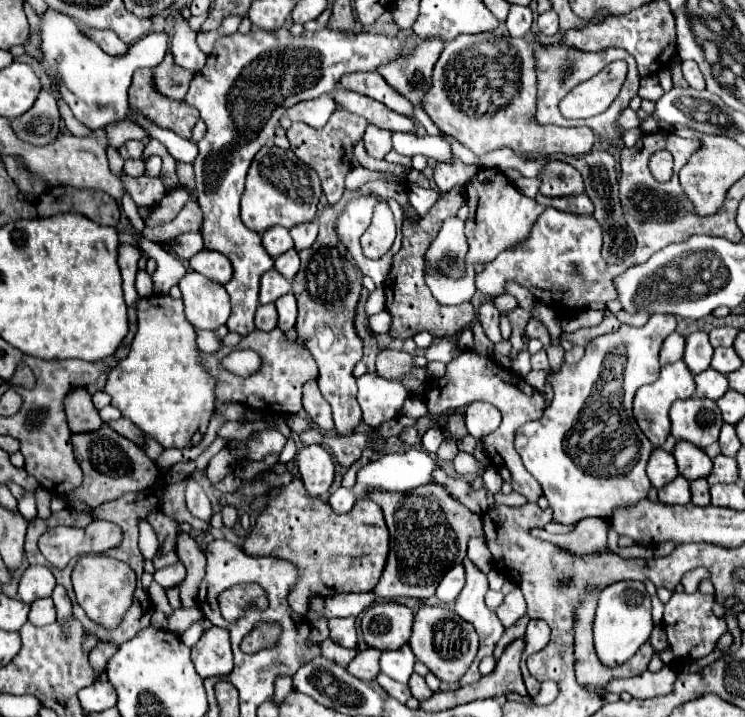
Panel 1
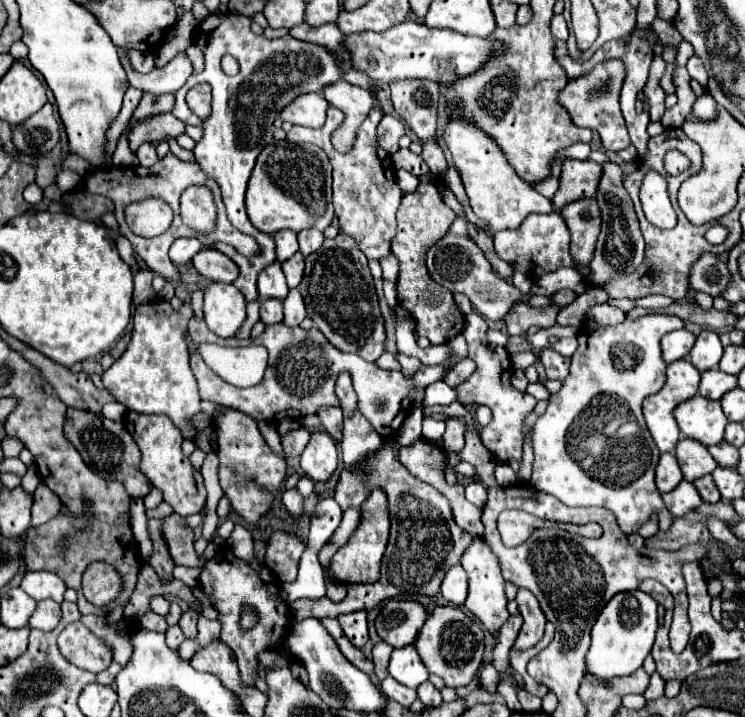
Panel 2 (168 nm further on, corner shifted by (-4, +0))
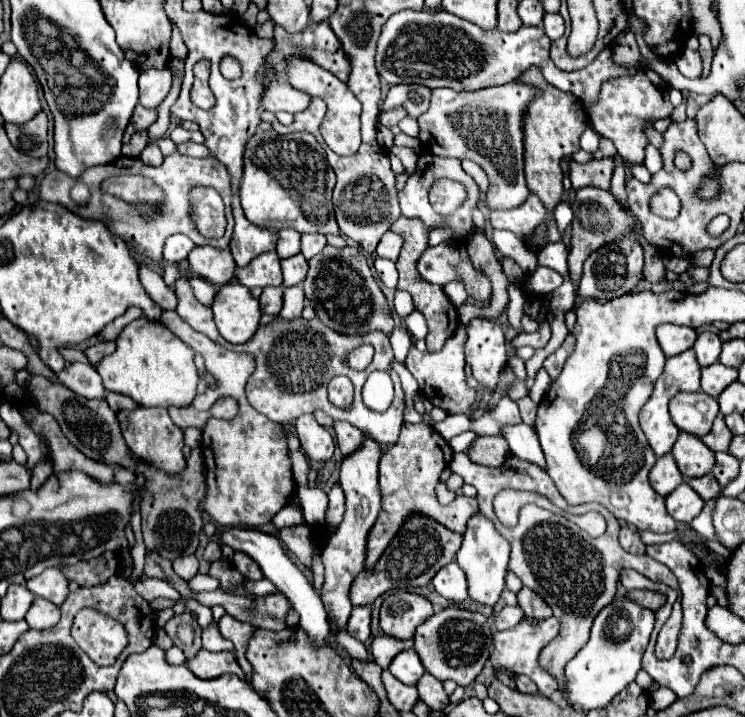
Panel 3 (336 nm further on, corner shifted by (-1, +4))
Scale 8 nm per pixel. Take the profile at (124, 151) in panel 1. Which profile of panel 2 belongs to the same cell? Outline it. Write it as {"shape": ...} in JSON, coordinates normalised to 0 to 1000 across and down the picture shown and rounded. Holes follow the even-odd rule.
{"shape":[[[191,201],[185,206],[183,218],[185,218],[188,229],[196,232],[196,234],[201,234],[201,232],[207,232],[212,226],[212,215],[209,215],[209,204],[207,201]]]}

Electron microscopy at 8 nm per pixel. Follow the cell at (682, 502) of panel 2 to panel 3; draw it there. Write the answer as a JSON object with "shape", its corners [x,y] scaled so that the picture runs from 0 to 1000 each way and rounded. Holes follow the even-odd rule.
{"shape":[[[917,672],[898,692],[893,692],[893,703],[898,717],[909,728],[925,731],[933,720],[938,720],[946,700],[938,695],[938,689],[933,689],[933,683],[922,672]]]}

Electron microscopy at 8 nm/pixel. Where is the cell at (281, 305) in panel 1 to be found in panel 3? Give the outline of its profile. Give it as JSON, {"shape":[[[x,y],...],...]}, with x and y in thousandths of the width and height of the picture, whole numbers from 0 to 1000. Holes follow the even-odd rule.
{"shape":[[[404,399],[383,402],[377,441],[380,441],[383,446],[396,446],[396,444],[401,444],[401,441],[404,441],[404,432],[407,432],[407,421],[409,421],[409,413],[407,413],[407,402],[404,402]]]}

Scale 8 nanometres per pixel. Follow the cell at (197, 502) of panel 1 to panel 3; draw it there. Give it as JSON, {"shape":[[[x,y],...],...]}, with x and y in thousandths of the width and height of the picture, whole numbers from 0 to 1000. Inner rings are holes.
{"shape":[[[181,569],[181,572],[165,572],[157,577],[160,591],[165,600],[165,611],[173,622],[173,628],[192,642],[195,647],[219,656],[221,661],[243,661],[251,653],[251,642],[246,636],[246,603],[238,597],[221,569]]]}

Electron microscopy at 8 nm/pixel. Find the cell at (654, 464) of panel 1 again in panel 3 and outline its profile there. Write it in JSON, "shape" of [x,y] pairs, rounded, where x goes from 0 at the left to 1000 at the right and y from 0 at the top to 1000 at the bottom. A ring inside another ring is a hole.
{"shape":[[[893,633],[890,639],[882,642],[882,647],[877,650],[871,667],[874,667],[874,678],[887,692],[895,692],[901,683],[906,683],[917,672],[917,664],[909,656],[909,647],[906,647],[901,633]]]}

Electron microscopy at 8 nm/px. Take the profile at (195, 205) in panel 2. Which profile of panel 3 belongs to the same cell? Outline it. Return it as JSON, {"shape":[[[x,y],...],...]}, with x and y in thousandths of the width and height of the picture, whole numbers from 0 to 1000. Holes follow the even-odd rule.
{"shape":[[[259,259],[254,268],[254,301],[275,332],[297,332],[302,326],[299,279],[289,262]]]}

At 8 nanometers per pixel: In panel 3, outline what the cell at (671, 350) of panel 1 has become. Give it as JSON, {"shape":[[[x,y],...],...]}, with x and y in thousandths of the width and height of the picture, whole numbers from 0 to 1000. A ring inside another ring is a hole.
{"shape":[[[887,452],[882,457],[882,474],[887,488],[895,499],[914,494],[930,483],[936,471],[936,463],[922,455],[906,455],[906,452]]]}

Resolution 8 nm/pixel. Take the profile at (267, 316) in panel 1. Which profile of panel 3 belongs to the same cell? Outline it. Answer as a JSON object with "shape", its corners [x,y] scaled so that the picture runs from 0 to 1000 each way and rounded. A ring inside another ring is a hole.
{"shape":[[[361,399],[353,404],[353,410],[348,416],[350,435],[364,438],[364,441],[372,441],[377,435],[377,421],[380,421],[380,399],[374,399],[374,402]]]}

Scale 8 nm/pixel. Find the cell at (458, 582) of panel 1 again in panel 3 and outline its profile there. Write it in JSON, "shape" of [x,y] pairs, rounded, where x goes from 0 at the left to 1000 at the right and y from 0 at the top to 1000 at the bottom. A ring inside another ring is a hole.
{"shape":[[[603,784],[595,789],[584,806],[581,806],[584,823],[605,837],[605,840],[621,840],[627,834],[627,812],[624,812],[624,798],[616,792],[613,784]]]}

